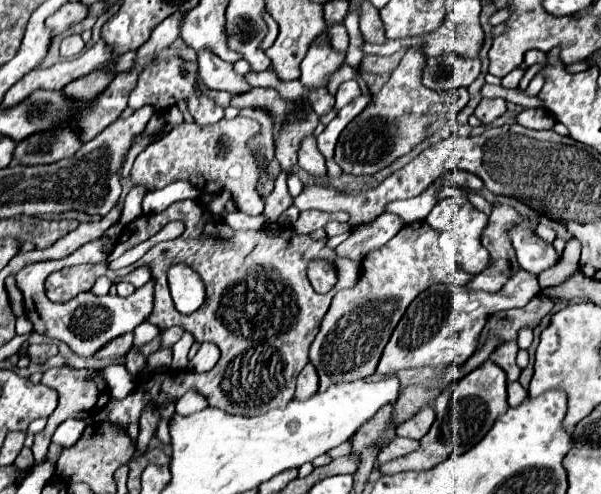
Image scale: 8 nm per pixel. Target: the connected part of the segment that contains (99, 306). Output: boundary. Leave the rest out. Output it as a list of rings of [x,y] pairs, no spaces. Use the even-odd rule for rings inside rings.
[[[103,235],[102,238],[96,238],[96,240],[80,246],[74,254],[70,254],[68,258],[64,258],[60,262],[46,260],[46,262],[28,264],[26,268],[22,268],[16,274],[18,288],[24,294],[26,316],[28,316],[28,320],[32,320],[36,332],[66,342],[80,356],[92,356],[100,346],[104,346],[104,342],[108,342],[110,338],[116,338],[120,334],[132,332],[138,324],[142,324],[148,318],[148,314],[152,312],[152,300],[154,300],[154,280],[152,278],[142,288],[138,288],[134,294],[130,294],[126,298],[120,298],[120,296],[100,296],[98,298],[90,292],[86,292],[86,294],[78,294],[76,298],[72,298],[66,304],[54,304],[44,294],[44,282],[50,274],[74,265],[103,262],[108,257],[105,252],[112,250],[113,246],[114,242],[108,236]]]

